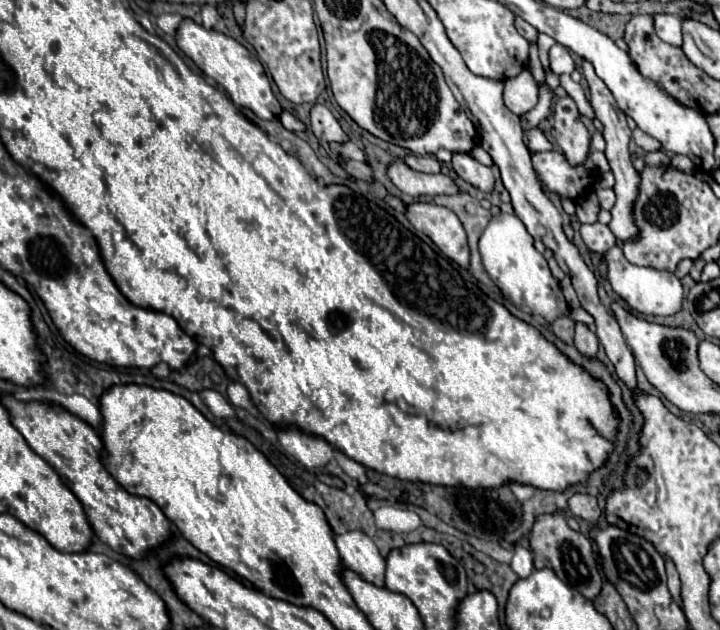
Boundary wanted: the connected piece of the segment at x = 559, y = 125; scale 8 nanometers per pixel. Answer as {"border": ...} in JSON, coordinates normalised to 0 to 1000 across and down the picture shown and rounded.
{"border":[[[792,152],[775,156],[769,168],[769,222],[786,244],[792,260],[811,260],[817,254],[819,213],[808,197],[808,184]]]}

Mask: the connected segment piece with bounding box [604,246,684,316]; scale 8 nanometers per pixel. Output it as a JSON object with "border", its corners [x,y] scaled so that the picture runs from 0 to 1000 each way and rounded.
{"border":[[[858,390],[847,394],[839,406],[844,413],[844,444],[847,444],[850,460],[864,476],[869,476],[878,492],[897,498],[897,502],[931,502],[931,498],[939,498],[947,489],[950,460],[947,460],[944,444],[933,432],[911,429],[911,425],[903,425],[903,422],[875,419],[867,410],[867,403]]]}

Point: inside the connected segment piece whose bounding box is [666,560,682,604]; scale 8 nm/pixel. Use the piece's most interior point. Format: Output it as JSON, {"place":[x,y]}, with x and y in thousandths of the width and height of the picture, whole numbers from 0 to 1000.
{"place":[935,922]}

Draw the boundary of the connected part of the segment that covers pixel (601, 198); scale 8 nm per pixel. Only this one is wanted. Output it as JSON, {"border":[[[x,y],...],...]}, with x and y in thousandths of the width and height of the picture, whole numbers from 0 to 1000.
{"border":[[[831,302],[828,311],[831,311],[831,321],[833,321],[833,327],[836,327],[839,333],[850,333],[850,324],[856,321],[853,302]]]}

